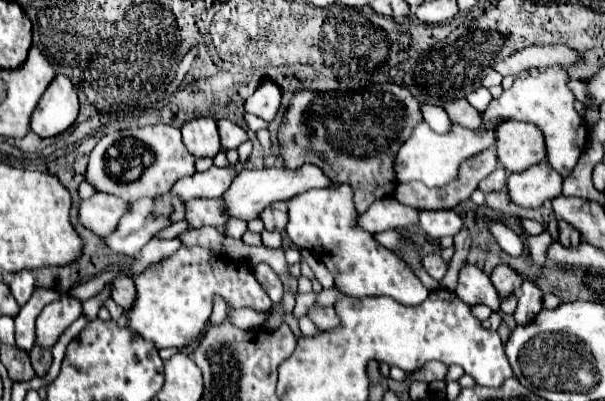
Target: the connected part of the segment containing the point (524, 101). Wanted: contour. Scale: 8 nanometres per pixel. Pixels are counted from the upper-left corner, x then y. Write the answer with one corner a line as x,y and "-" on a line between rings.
548,66
546,70
540,70
538,74
528,74
524,72
522,76
516,78
510,90
504,90
500,98
494,98
488,106
488,120
496,116
506,116
510,120
522,120
522,122
532,122
536,124
546,138
546,150
548,150
548,162
550,166
566,178
572,168
576,166
580,154
586,148
586,122
582,116
574,110
574,94
566,86
568,74
564,72
562,66

